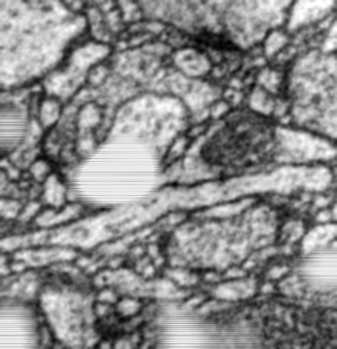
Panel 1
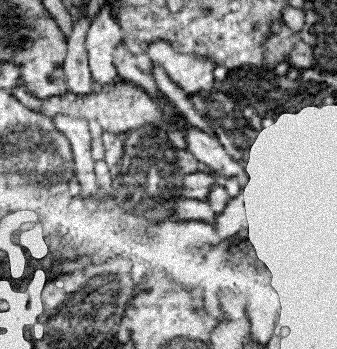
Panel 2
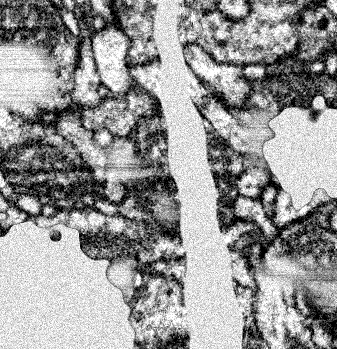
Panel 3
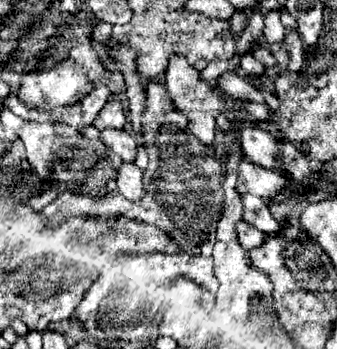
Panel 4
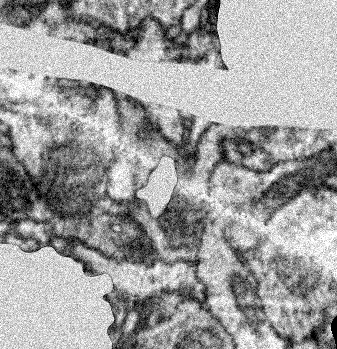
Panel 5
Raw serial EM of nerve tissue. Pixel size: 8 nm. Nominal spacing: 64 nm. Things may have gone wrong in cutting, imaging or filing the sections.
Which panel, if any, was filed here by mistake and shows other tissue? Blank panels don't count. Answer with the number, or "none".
1

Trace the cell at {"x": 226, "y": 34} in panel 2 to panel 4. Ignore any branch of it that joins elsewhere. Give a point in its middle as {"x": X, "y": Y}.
{"x": 159, "y": 27}

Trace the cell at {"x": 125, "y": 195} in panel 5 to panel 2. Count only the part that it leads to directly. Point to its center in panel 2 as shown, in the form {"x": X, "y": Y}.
{"x": 103, "y": 174}

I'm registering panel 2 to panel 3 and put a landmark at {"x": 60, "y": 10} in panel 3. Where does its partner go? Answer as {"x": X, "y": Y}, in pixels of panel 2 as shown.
{"x": 50, "y": 2}

